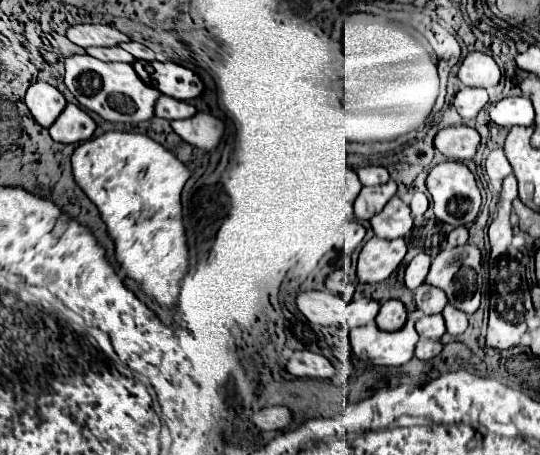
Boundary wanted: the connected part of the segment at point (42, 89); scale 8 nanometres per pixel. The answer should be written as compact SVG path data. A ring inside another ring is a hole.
M47 82L31 84L31 88L27 90L27 96L25 96L25 102L27 102L27 108L33 114L33 118L45 128L49 128L51 122L57 120L61 110L67 106L65 96Z

